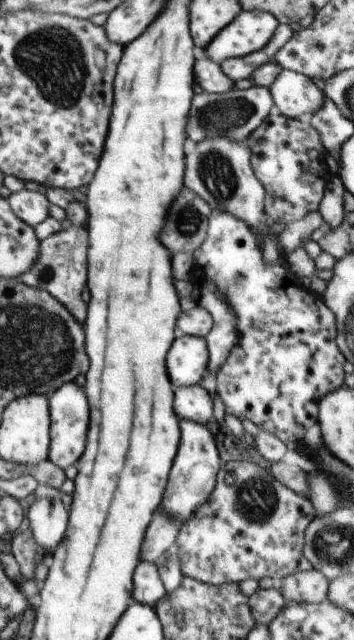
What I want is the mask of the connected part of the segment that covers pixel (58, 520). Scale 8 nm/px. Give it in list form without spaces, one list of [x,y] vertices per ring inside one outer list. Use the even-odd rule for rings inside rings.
[[[38,484],[34,495],[35,500],[33,500],[31,508],[27,510],[29,529],[32,531],[35,541],[52,554],[67,532],[69,499],[66,499],[60,490],[52,488],[49,484]]]

